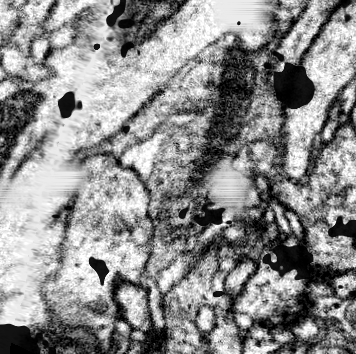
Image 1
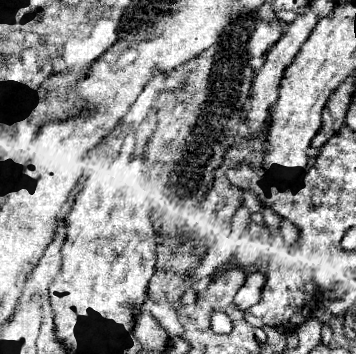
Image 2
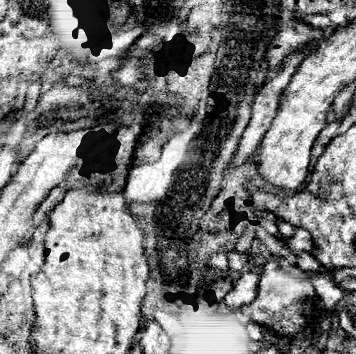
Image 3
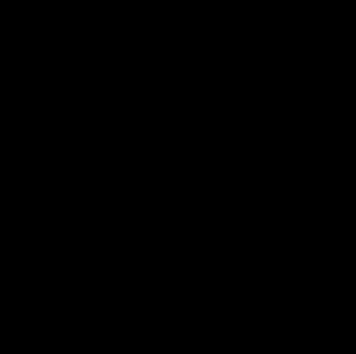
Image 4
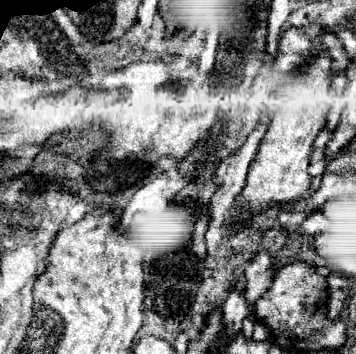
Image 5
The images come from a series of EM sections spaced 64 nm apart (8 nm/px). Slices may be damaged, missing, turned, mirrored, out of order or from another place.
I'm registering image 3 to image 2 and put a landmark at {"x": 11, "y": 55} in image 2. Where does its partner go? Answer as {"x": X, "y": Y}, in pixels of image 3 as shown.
{"x": 24, "y": 59}

